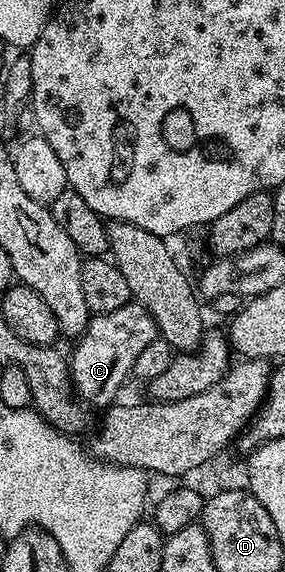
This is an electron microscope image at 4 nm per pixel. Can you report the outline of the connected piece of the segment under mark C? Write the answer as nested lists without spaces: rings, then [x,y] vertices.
[[[137,301],[124,304],[107,315],[94,315],[87,322],[85,331],[77,336],[74,352],[69,352],[70,377],[77,398],[83,404],[115,402],[118,390],[131,378],[136,357],[147,345],[159,338],[158,326],[145,307]]]

